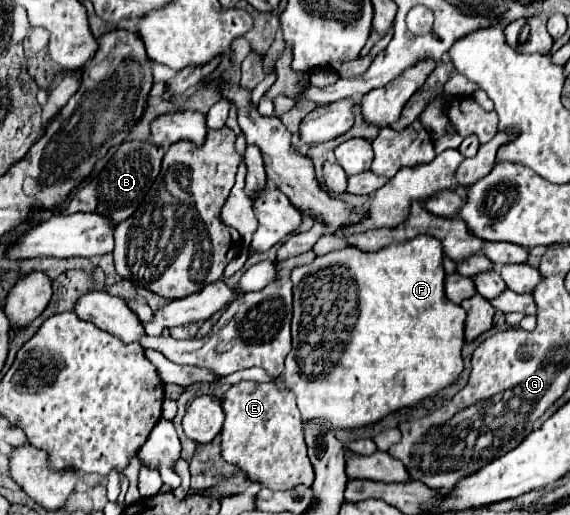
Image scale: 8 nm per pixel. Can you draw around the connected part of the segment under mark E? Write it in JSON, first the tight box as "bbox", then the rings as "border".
{"bbox":[221,381,313,489],"border":[[[243,381],[233,385],[223,397],[225,409],[225,425],[221,431],[221,451],[223,459],[237,465],[249,479],[259,481],[269,489],[289,489],[293,485],[311,485],[313,483],[313,465],[305,453],[303,441],[303,423],[301,413],[297,409],[295,395],[289,389],[277,389],[273,383],[251,383]]]}

